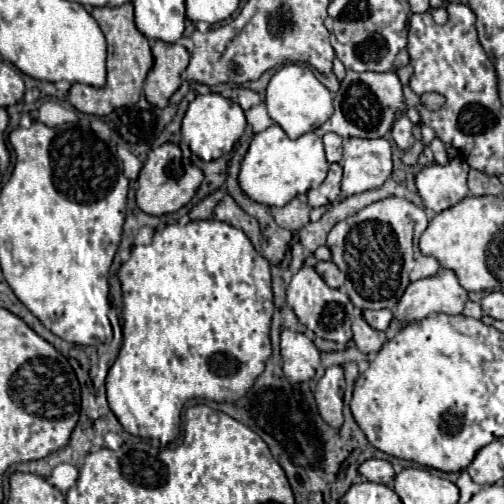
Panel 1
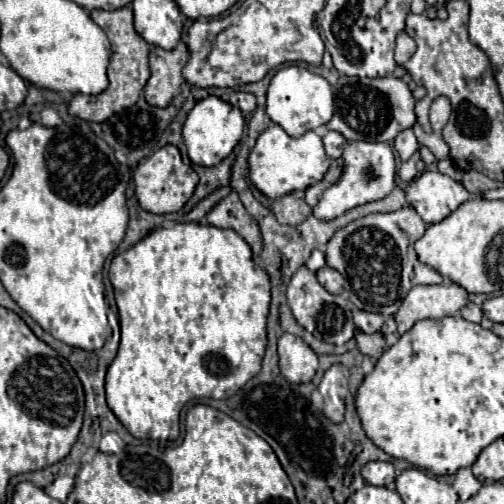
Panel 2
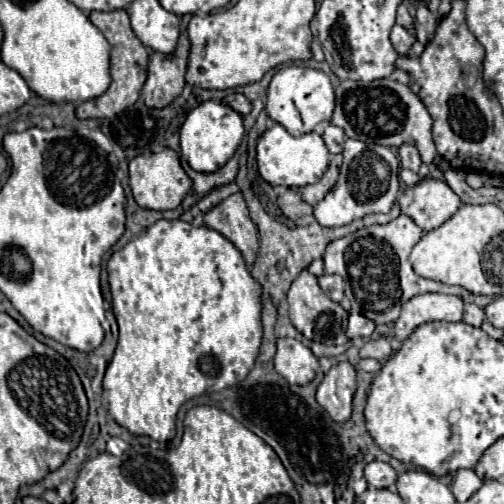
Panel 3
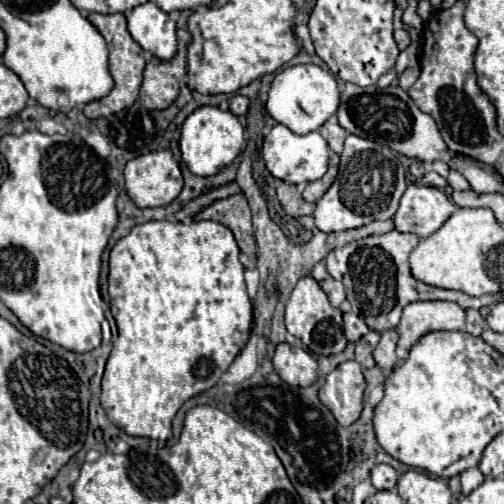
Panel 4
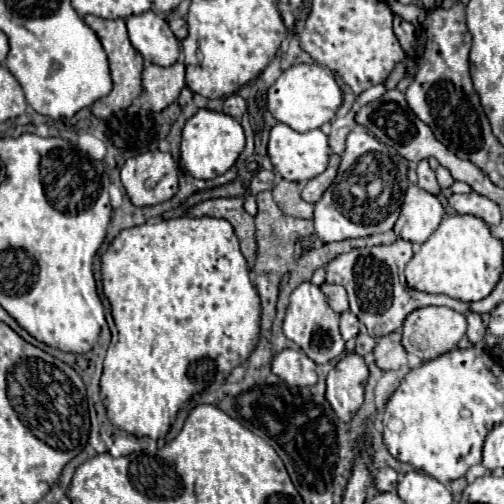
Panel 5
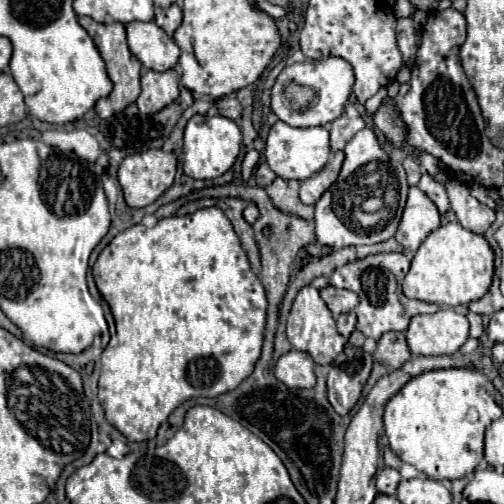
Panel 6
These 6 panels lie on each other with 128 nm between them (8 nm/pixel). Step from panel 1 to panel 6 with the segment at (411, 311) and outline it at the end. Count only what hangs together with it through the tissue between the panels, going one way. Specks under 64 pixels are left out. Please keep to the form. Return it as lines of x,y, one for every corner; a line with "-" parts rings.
452,308
414,316
406,330
406,340
414,356
454,354
468,340
468,320

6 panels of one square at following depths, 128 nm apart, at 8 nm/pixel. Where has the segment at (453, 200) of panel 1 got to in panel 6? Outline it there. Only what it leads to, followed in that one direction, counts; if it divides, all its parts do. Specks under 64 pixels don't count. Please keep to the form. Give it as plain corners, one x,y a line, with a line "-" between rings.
409,188
406,208
402,212
402,220
396,232
396,240
416,252
418,246
426,240
426,236
440,226
440,214
438,208
420,192
420,188

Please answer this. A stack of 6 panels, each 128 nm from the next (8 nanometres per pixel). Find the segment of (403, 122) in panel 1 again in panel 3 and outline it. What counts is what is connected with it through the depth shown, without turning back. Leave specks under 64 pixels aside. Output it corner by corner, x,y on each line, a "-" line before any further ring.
400,146
398,154
400,154
400,160
402,160
402,168
418,172
422,160
420,160
420,154
418,154
418,150
414,146

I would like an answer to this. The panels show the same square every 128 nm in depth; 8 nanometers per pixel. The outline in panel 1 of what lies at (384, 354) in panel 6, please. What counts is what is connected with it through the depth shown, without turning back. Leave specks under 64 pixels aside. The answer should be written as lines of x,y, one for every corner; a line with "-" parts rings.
362,318
354,320
352,332
354,332
354,344
356,344
356,348
360,352
364,352
364,354
378,352
382,348
382,344
386,342
386,334
370,328

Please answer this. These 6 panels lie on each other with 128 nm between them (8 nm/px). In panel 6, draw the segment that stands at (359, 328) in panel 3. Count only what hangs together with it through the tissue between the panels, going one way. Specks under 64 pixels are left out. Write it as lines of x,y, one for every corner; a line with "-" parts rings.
346,312
346,314
340,314
338,316
338,332
348,338
352,334
352,330
356,328
356,314
354,312

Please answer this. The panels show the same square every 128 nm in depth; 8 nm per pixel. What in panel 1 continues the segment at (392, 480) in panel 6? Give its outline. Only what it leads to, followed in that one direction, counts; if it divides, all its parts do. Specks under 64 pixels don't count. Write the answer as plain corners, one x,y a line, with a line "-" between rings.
376,458
366,460
366,462
358,468
358,472
360,472
366,480
376,482
376,484
392,486
392,480
394,480
394,468
392,468
392,464
386,462
386,460
376,460

